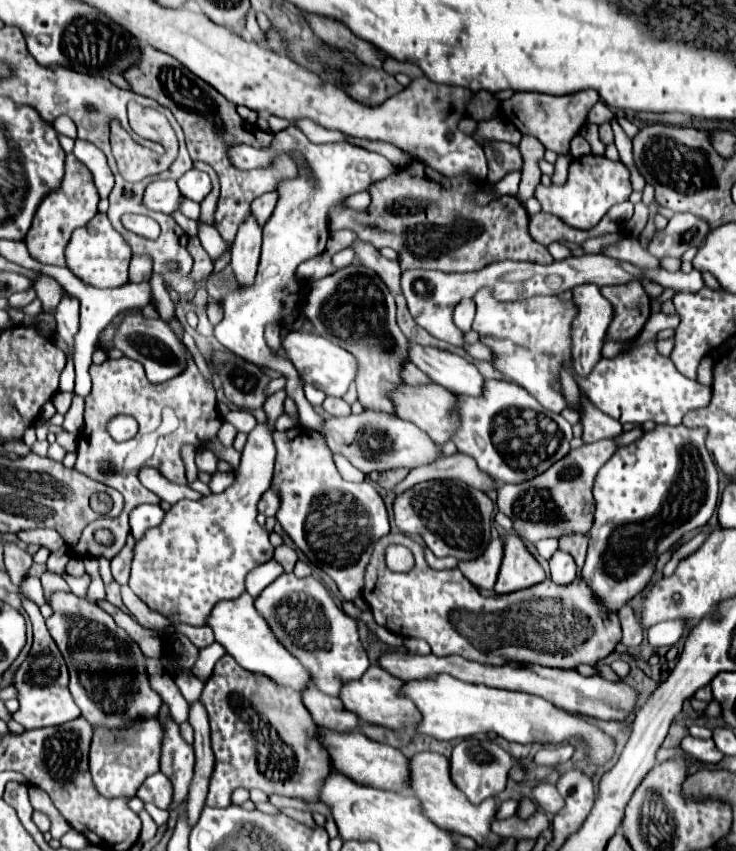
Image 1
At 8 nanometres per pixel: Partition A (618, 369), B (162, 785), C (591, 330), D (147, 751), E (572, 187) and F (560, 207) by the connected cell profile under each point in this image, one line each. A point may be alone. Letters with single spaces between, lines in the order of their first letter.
A
B
C
D
E F

